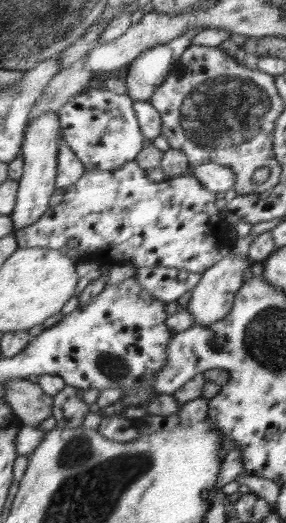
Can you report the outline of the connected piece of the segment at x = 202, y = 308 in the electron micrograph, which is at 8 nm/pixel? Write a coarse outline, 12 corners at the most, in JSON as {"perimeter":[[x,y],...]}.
{"perimeter":[[232,252],[201,273],[185,308],[194,328],[234,310],[253,262]]}

